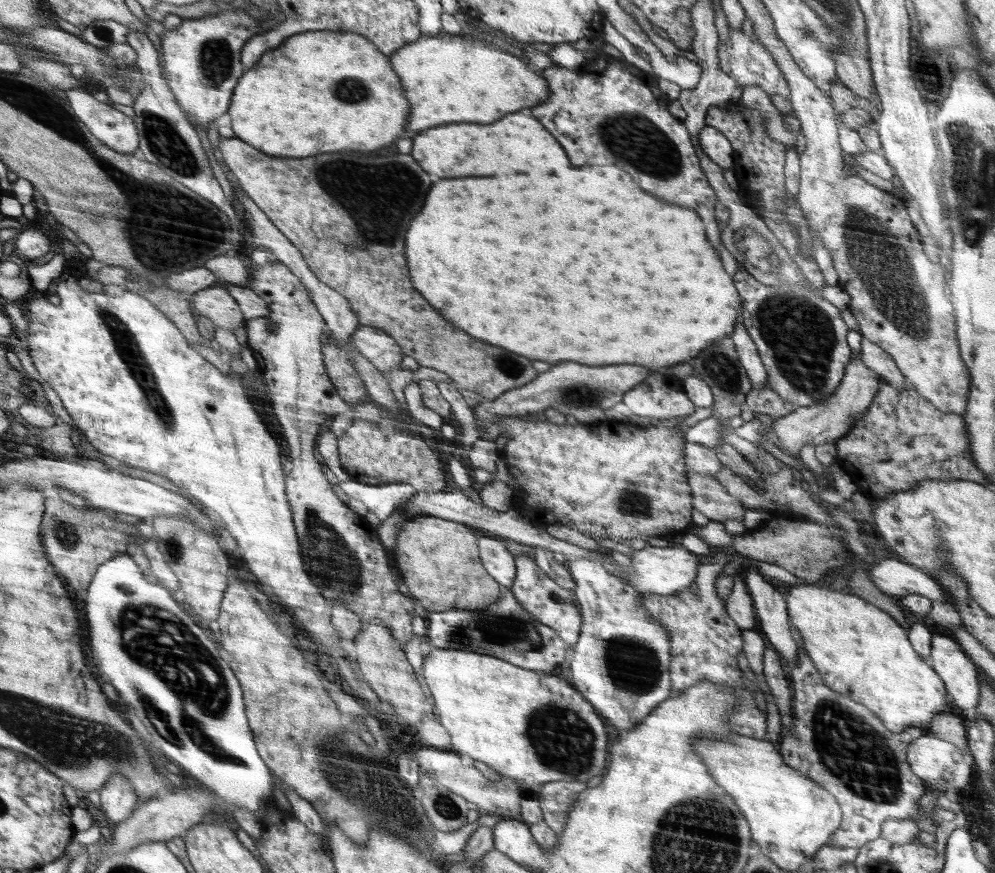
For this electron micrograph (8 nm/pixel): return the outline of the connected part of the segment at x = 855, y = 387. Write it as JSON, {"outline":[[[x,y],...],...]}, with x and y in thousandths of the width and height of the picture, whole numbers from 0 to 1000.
{"outline":[[[860,408],[858,415],[849,424],[849,431],[845,438],[844,444],[830,459],[816,465],[800,466],[794,474],[787,478],[778,479],[776,491],[769,489],[766,483],[759,478],[754,483],[749,483],[745,489],[738,491],[738,497],[750,503],[756,511],[768,514],[764,506],[763,495],[770,495],[778,511],[782,512],[788,520],[796,523],[804,522],[804,514],[809,509],[823,510],[840,505],[847,502],[856,486],[860,483],[859,479],[866,477],[873,465],[877,463],[878,456],[884,449],[886,433],[874,420],[870,420],[866,415],[865,408]]]}

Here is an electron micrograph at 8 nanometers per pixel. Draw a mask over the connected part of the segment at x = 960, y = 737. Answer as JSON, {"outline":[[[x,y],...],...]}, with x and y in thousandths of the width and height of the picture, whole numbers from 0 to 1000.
{"outline":[[[948,814],[939,819],[933,838],[945,843],[951,850],[957,850],[959,855],[973,860],[972,838],[969,824],[964,818]]]}

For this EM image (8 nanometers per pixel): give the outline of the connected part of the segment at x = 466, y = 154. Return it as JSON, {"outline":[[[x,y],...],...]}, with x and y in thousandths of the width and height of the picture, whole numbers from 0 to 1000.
{"outline":[[[525,128],[513,131],[513,135],[505,135],[505,140],[494,140],[494,142],[452,142],[452,144],[440,144],[426,149],[420,153],[416,160],[414,179],[416,183],[428,195],[430,199],[436,199],[440,204],[466,204],[466,202],[498,202],[498,199],[519,199],[519,197],[559,197],[573,192],[571,179],[567,170],[557,160],[551,149],[537,137],[535,133],[529,133]]]}

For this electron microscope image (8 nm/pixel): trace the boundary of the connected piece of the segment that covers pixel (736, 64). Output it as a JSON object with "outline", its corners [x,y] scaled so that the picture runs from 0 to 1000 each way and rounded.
{"outline":[[[751,30],[745,32],[736,32],[734,34],[734,49],[732,52],[723,49],[723,76],[734,89],[743,94],[746,99],[758,97],[770,104],[775,112],[777,108],[786,109],[793,115],[795,119],[796,107],[792,100],[788,81],[781,74],[780,66],[777,61],[765,48],[764,44],[760,44],[755,39]]]}

